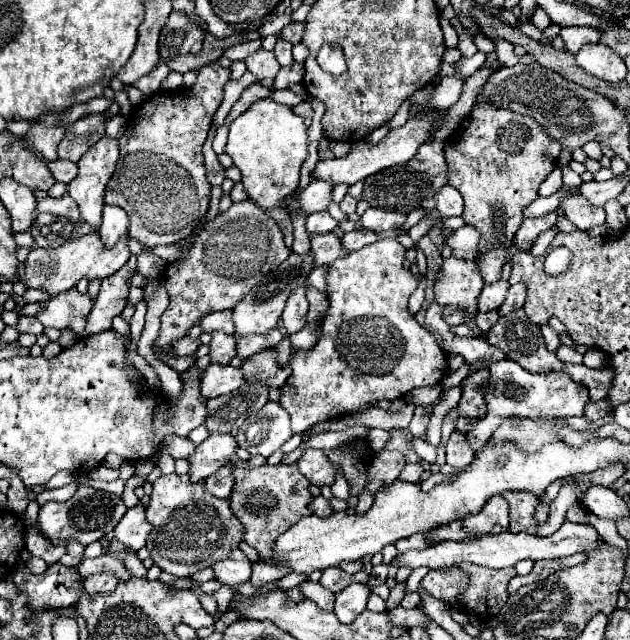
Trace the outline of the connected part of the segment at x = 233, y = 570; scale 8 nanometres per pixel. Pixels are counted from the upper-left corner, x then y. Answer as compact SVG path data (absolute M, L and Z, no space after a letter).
M233 548L229 558L215 562L211 568L215 572L215 578L229 586L247 582L251 578L251 562L245 558L245 554L239 548Z

